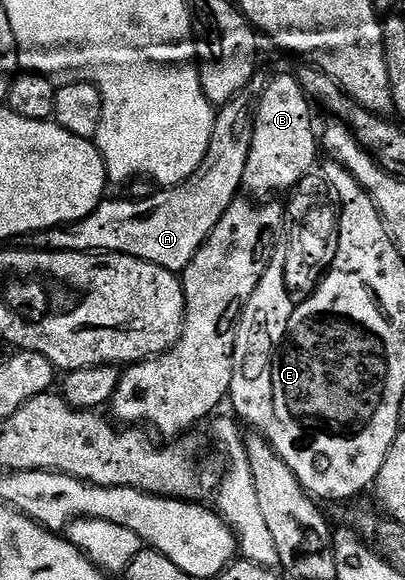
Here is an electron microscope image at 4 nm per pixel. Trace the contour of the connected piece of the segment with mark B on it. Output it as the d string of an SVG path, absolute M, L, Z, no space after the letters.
M291 74L291 76L271 76L267 81L265 90L261 94L259 99L259 105L255 111L255 125L253 126L253 146L249 146L249 162L245 162L245 174L243 175L243 188L246 189L252 197L255 198L271 198L274 192L287 192L290 193L304 178L306 178L311 171L316 167L317 161L320 159L318 156L321 156L321 144L317 139L317 128L315 132L315 120L311 117L311 108L313 109L312 101L307 99L305 90L301 86L298 75Z

